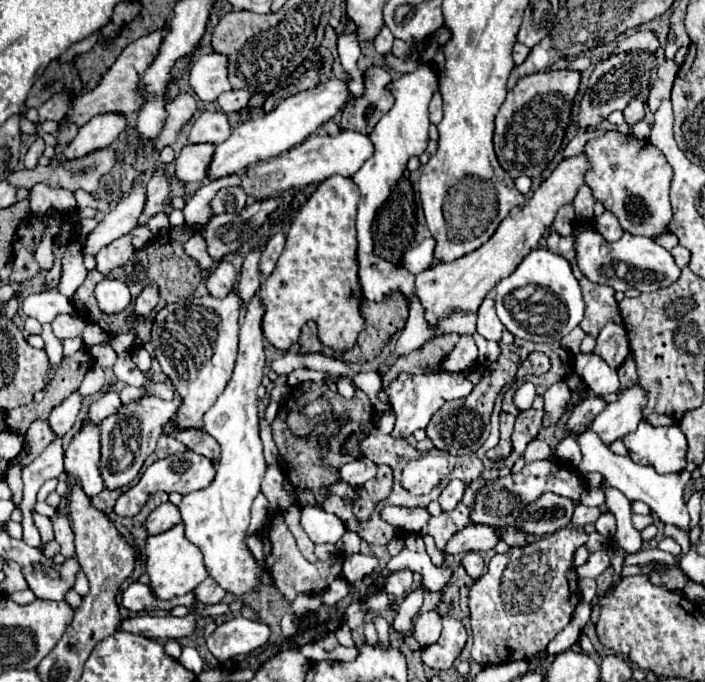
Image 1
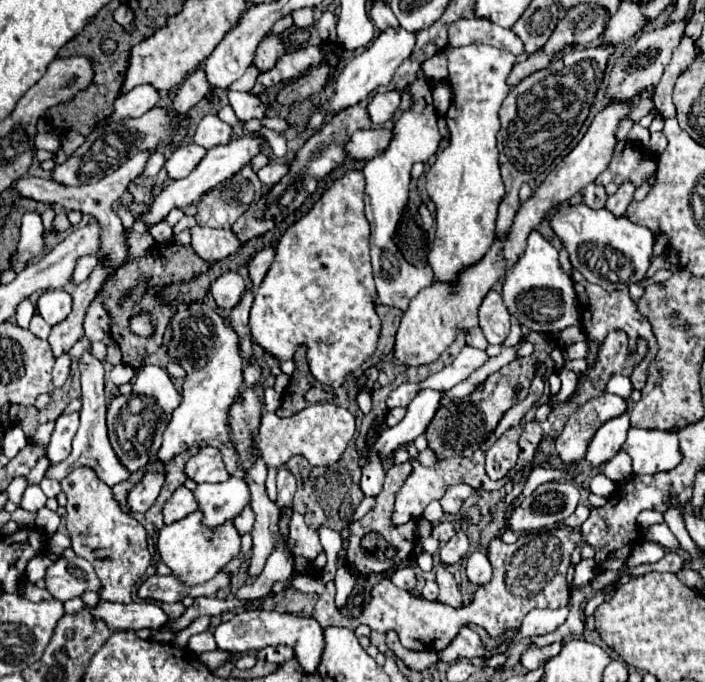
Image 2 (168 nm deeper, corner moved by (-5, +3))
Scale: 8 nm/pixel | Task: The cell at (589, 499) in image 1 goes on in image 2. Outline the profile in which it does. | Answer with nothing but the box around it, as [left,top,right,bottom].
[508,482,580,532]

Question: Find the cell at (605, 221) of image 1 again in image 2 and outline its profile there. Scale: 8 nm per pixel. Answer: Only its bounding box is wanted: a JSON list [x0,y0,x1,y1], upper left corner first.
[606,182,636,216]

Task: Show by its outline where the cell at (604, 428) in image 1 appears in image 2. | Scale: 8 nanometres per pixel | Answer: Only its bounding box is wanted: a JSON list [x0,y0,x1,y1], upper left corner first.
[584,412,630,468]

